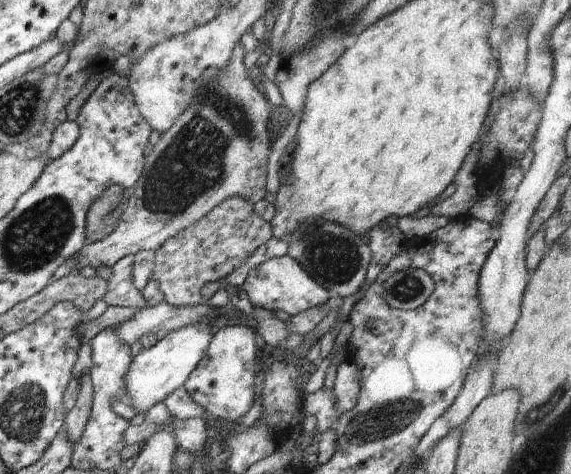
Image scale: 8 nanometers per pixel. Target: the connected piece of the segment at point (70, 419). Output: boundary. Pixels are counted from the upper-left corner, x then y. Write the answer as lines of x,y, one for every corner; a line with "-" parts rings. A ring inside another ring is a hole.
88,369
78,381
81,385
78,399
74,408
65,415
65,431
69,441
73,445
80,440
85,426
87,425
90,413
91,404
93,403
93,386

